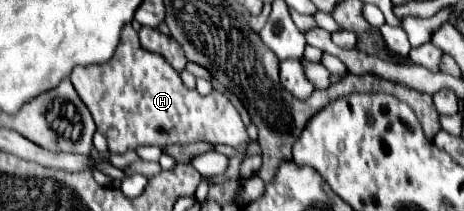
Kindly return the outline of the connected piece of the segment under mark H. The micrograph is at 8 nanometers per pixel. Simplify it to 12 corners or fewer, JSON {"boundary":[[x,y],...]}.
{"boundary":[[127,23],[71,83],[111,153],[251,143],[217,89],[187,89]]}

